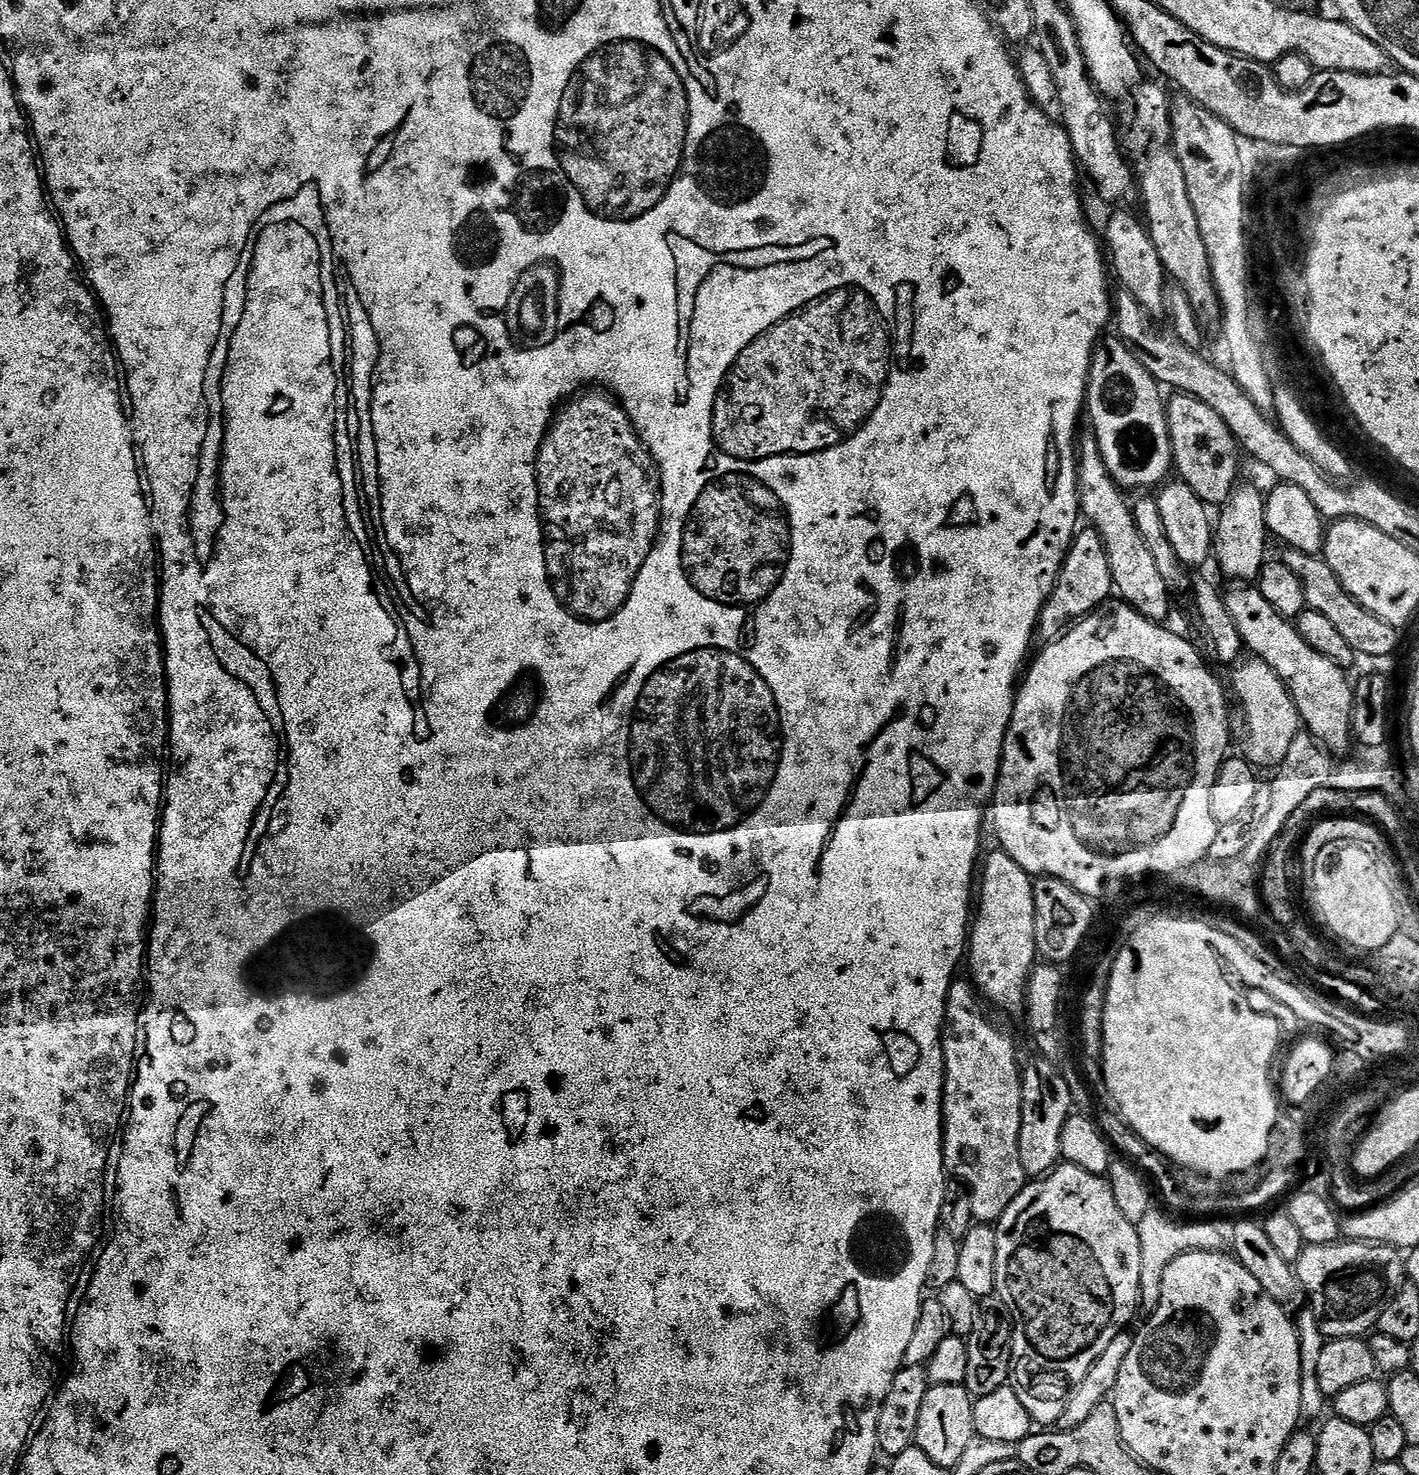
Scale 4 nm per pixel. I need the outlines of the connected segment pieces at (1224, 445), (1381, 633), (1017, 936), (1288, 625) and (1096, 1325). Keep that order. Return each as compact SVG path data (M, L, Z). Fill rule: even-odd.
M1183 394L1173 397L1173 400L1167 401L1166 407L1175 475L1190 486L1190 490L1194 490L1194 494L1198 494L1205 504L1223 505L1230 496L1228 484L1235 485L1236 475L1240 472L1242 452L1237 445L1236 435L1226 426L1226 422L1222 422L1222 418L1218 418L1218 414L1214 414L1214 410L1210 410L1210 406L1206 406L1206 402Z
M1288 548L1285 553L1282 556L1283 562L1290 566L1290 570L1294 570L1294 574L1298 574L1306 594L1307 607L1325 616L1342 633L1342 639L1356 651L1357 657L1369 656L1372 660L1384 660L1387 656L1395 654L1396 647L1400 644L1401 629L1394 627L1390 622L1382 622L1382 618L1370 614L1370 610L1363 608L1344 589L1338 574L1334 574L1327 560L1320 556L1302 554L1293 548Z
M995 851L989 854L988 861L986 856L982 864L982 875L978 880L978 907L970 928L970 947L966 956L969 961L972 959L971 979L979 995L993 1009L1023 1013L1028 980L1038 964L1034 934L1034 880L1026 870L1022 870L1022 866L1018 866L1018 862L1014 862L1014 858L1010 858L1010 854Z
M1236 586L1232 593L1224 596L1226 606L1230 610L1230 618L1234 618L1234 626L1238 626L1238 634L1242 634L1245 649L1253 657L1265 660L1282 678L1282 682L1292 695L1292 701L1300 715L1303 727L1311 732L1312 737L1320 741L1329 753L1344 752L1353 747L1352 734L1352 693L1353 681L1348 681L1349 673L1338 667L1330 658L1318 654L1307 642L1302 642L1302 634L1298 634L1295 623L1289 622L1285 616L1278 614L1266 598L1262 598L1259 587Z
M1067 1162L1053 1168L1045 1177L1025 1183L1023 1190L1018 1194L1018 1198L1014 1198L1014 1202L1010 1202L1006 1214L1002 1214L1002 1218L996 1221L994 1229L997 1234L995 1295L1000 1296L1001 1302L1005 1304L1001 1305L1010 1313L1019 1339L1021 1336L1028 1343L1029 1350L1036 1355L1037 1362L1041 1364L1036 1364L1035 1358L1028 1356L1026 1349L1020 1348L1020 1346L1013 1347L1010 1382L1018 1394L1018 1398L1021 1399L1022 1406L1026 1407L1027 1413L1030 1414L1033 1423L1042 1428L1050 1428L1057 1425L1058 1420L1064 1414L1074 1386L1085 1380L1087 1372L1102 1357L1106 1348L1110 1346L1110 1342L1128 1328L1127 1324L1131 1322L1132 1315L1137 1315L1140 1306L1140 1275L1142 1274L1140 1239L1136 1233L1136 1225L1129 1222L1126 1214L1122 1214L1122 1210L1118 1210L1118 1202L1114 1202L1112 1185L1108 1183L1107 1179L1104 1176L1090 1174L1086 1170Z

